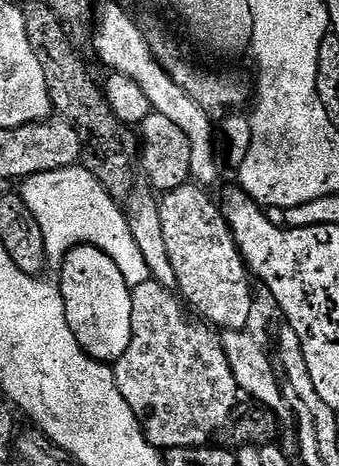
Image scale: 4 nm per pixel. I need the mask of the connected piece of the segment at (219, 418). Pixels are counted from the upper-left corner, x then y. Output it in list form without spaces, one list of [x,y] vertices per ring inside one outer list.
[[[155,281],[137,283],[132,287],[132,336],[126,353],[116,360],[114,370],[122,397],[126,397],[130,409],[136,414],[150,445],[157,449],[211,444],[217,431],[233,418],[236,402],[242,399],[221,336],[211,326],[189,314],[175,290]]]

